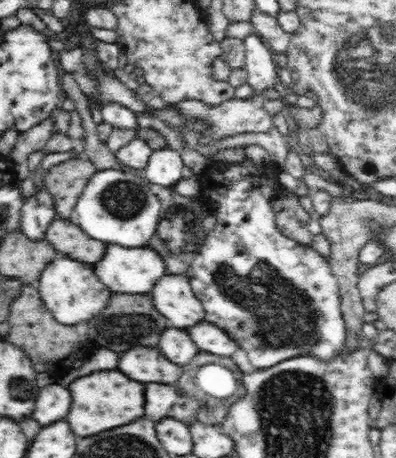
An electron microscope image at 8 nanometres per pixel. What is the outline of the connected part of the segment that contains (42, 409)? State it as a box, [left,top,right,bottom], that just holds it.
[34,384,72,424]

